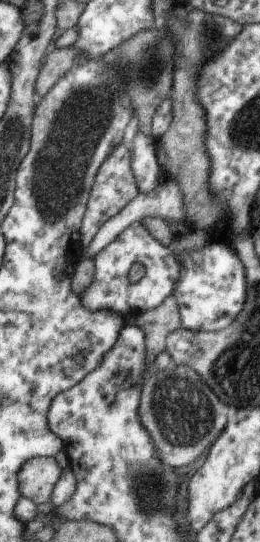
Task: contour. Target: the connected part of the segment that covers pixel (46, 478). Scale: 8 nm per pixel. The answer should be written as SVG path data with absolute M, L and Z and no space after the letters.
M38 456L26 461L20 469L20 492L41 507L50 506L53 492L64 470L55 456Z

